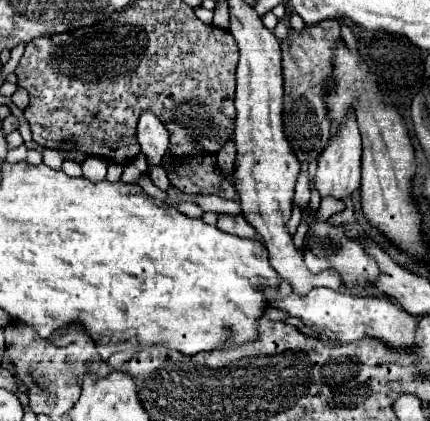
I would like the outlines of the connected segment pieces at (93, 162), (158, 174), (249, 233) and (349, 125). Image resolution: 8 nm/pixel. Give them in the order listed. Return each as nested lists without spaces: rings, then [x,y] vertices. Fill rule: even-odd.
[[[88,157],[82,163],[82,171],[90,181],[106,179],[106,167],[108,167],[108,161],[104,161],[102,157]]]
[[[162,165],[152,167],[152,169],[150,169],[150,173],[148,173],[148,177],[150,177],[150,179],[152,179],[152,183],[154,183],[156,187],[160,187],[162,191],[166,191],[166,189],[170,187],[170,181],[168,181],[166,171],[164,171],[164,167],[162,167]]]
[[[220,215],[216,227],[220,231],[226,231],[226,233],[232,233],[232,235],[238,235],[238,237],[250,237],[250,239],[256,237],[258,239],[256,229],[250,227],[250,223],[242,215],[238,215],[238,217],[234,217],[234,215]]]
[[[352,109],[348,111],[344,123],[340,123],[340,129],[334,131],[330,137],[328,147],[318,157],[318,171],[316,171],[316,189],[320,195],[332,195],[336,199],[342,199],[344,195],[352,195],[360,187],[360,157],[362,157],[362,145],[360,145],[360,131],[356,123],[356,115]]]

